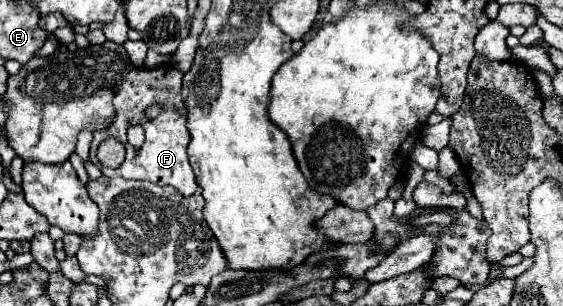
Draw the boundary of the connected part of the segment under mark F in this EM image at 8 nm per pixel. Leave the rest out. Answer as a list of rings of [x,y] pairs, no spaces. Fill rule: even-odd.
[[[169,65],[157,67],[157,69],[147,69],[147,67],[133,69],[125,77],[125,81],[123,81],[123,85],[117,91],[115,101],[113,101],[115,113],[117,113],[113,125],[103,129],[103,131],[97,131],[93,135],[93,141],[91,141],[89,159],[103,171],[103,175],[107,175],[107,177],[121,175],[125,179],[147,179],[147,181],[153,181],[157,185],[171,185],[185,197],[199,191],[199,185],[195,181],[195,175],[193,175],[189,159],[187,159],[189,131],[187,131],[187,109],[185,109],[185,103],[181,97],[181,79],[183,79],[183,73],[177,67],[169,67]],[[151,105],[161,105],[161,113],[155,119],[149,119],[145,115],[145,109]],[[135,123],[139,123],[145,129],[145,143],[139,149],[139,153],[127,143],[127,137],[125,137],[127,127],[135,125]],[[109,137],[115,137],[127,149],[125,161],[117,169],[103,167],[95,155],[99,143],[109,139]]]

